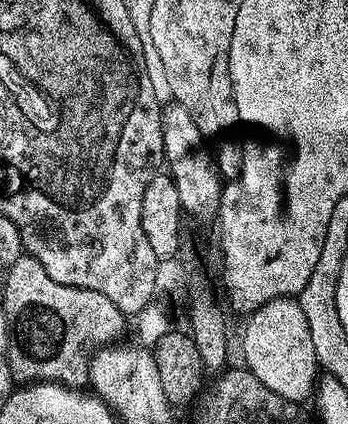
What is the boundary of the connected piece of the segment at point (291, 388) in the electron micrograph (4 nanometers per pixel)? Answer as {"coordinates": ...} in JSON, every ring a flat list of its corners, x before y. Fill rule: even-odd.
{"coordinates":[[298,298,274,299,246,316,247,324,243,327,243,363,242,366,261,383,265,389,285,397,292,405,302,404,302,399,312,398,317,382,317,360,313,349,313,339,309,337,309,323,301,309]]}

